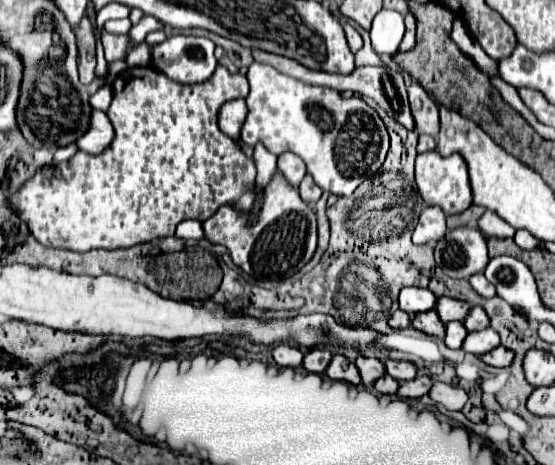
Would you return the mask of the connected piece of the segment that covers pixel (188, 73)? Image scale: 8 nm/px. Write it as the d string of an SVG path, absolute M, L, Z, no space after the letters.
M172 35L152 47L154 67L182 85L196 85L212 77L216 69L214 43L206 37Z

